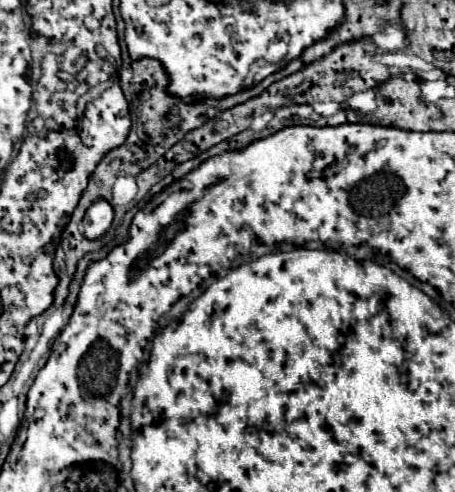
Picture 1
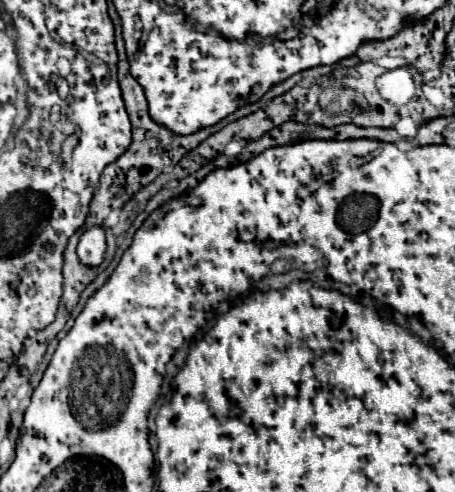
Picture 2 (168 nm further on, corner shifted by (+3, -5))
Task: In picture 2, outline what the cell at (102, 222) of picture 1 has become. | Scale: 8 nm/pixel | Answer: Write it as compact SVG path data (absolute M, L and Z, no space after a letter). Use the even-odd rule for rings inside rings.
M92 226L88 228L78 242L78 258L82 264L98 266L106 252L106 240L104 240L104 228Z

